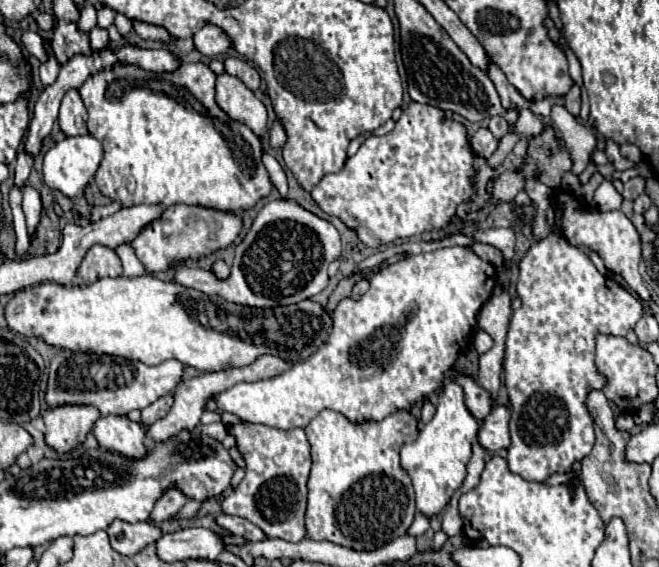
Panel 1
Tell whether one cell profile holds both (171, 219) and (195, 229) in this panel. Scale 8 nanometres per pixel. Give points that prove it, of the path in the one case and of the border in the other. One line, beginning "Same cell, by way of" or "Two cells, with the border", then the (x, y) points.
Same cell, by way of (181, 228)

